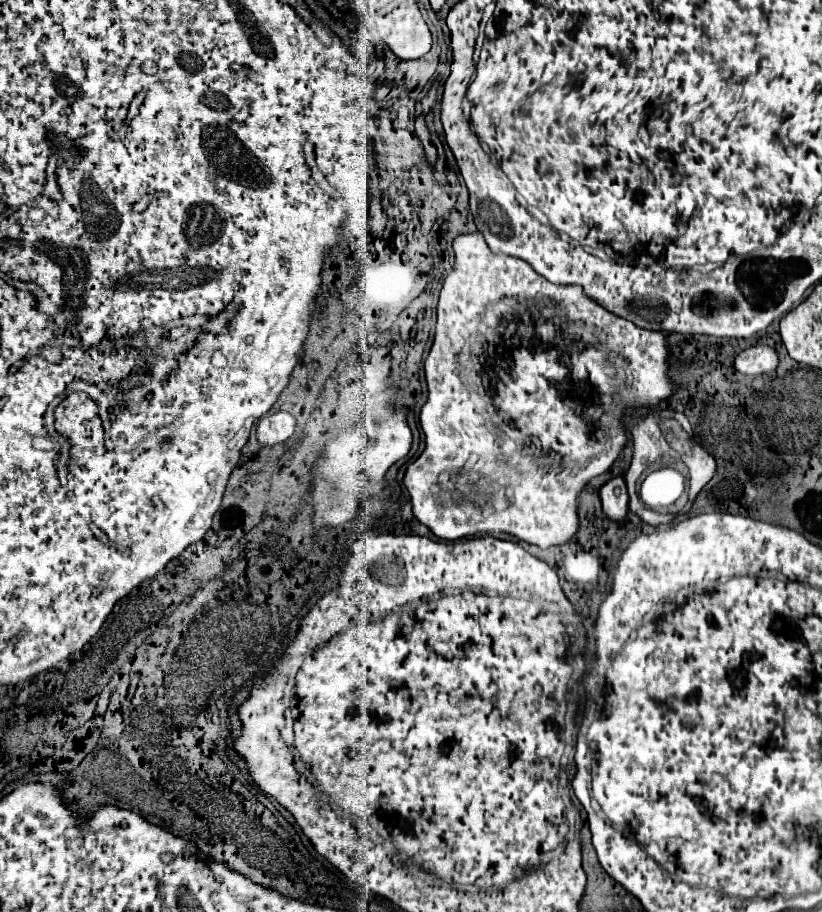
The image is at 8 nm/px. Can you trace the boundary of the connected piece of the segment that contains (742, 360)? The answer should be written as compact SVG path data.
M750 346L742 350L734 360L734 368L748 376L770 372L776 366L778 366L778 354L772 346Z

